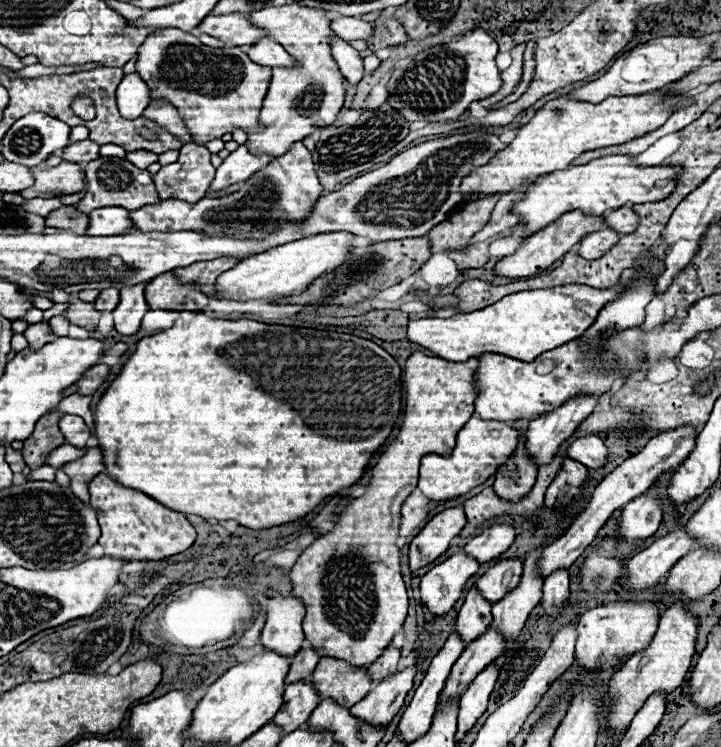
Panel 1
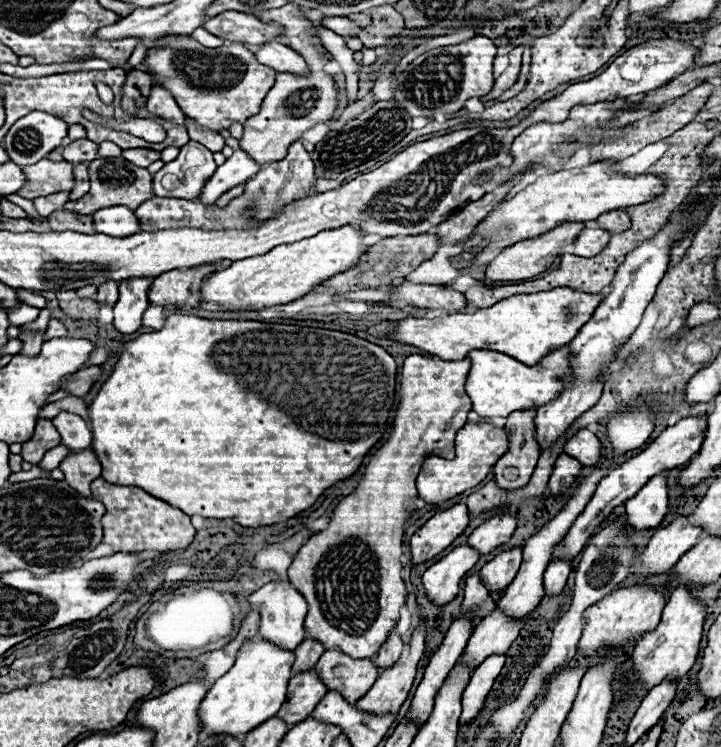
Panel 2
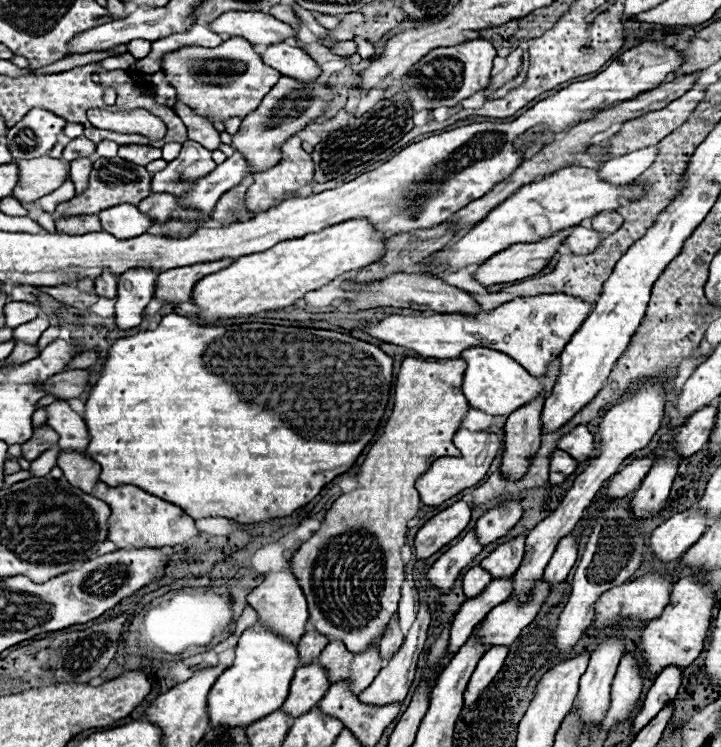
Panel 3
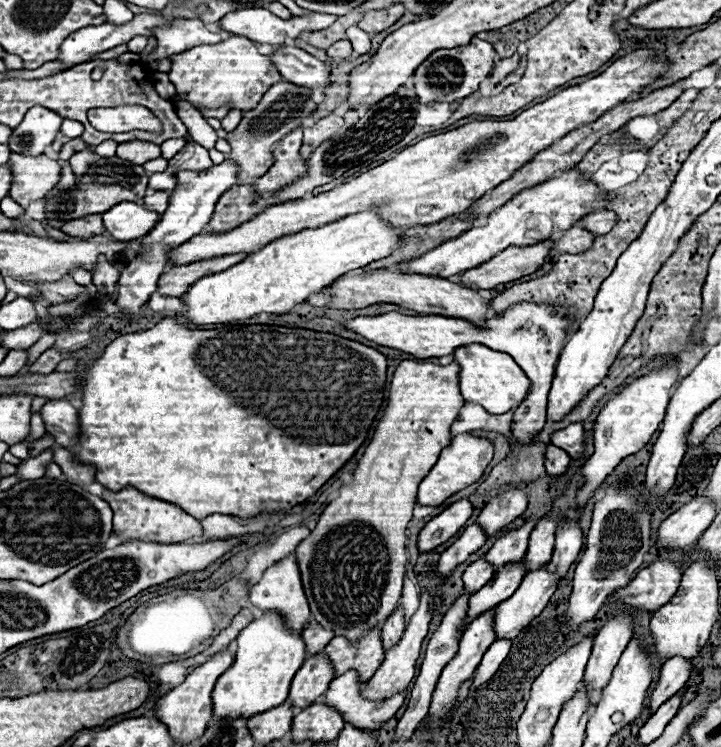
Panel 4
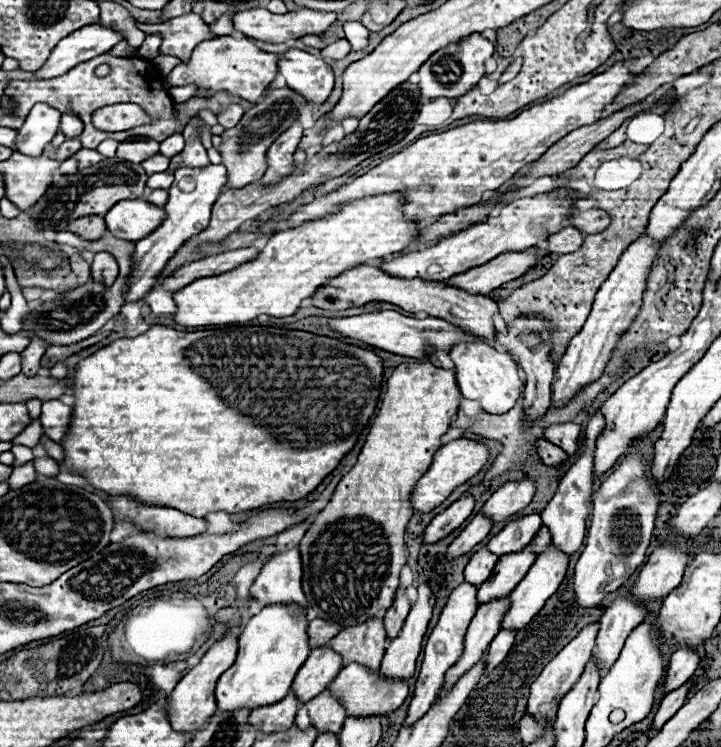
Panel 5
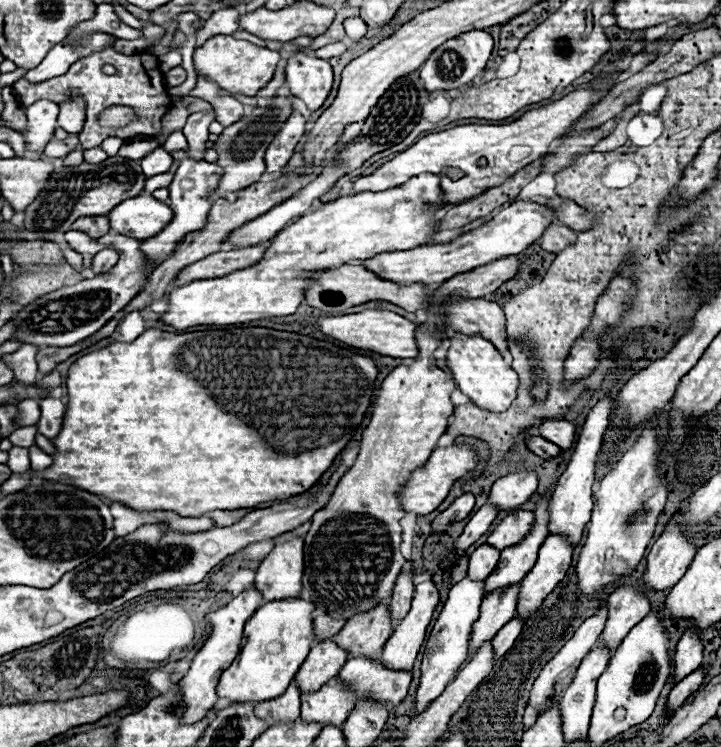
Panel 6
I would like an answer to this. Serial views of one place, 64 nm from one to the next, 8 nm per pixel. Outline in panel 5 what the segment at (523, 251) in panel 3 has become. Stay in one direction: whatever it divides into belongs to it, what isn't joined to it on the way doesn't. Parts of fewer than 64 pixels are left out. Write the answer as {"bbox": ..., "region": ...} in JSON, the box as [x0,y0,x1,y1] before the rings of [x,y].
{"bbox":[448,250,536,294],"region":[[[534,250],[524,252],[504,252],[490,260],[488,264],[482,264],[478,268],[470,268],[468,272],[462,272],[460,276],[452,276],[448,284],[454,288],[460,288],[470,294],[488,294],[502,286],[504,282],[516,280],[528,268],[532,268],[536,262]]]}

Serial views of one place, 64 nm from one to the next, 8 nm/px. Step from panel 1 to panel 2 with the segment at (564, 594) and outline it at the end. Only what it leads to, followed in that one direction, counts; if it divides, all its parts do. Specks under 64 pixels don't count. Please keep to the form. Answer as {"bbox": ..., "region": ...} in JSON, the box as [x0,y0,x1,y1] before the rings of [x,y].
{"bbox":[544,558,572,596],"region":[[[554,558],[546,572],[544,572],[544,592],[548,596],[556,596],[560,594],[560,590],[566,586],[566,580],[568,580],[568,574],[572,570],[572,560],[566,560],[566,558]]]}

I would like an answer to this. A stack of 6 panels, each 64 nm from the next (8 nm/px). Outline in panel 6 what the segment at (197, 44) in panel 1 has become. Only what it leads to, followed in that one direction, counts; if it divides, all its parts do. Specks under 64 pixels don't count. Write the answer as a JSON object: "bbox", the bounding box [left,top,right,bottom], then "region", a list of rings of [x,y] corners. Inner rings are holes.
{"bbox":[164,36,280,96],"region":[[[214,36],[194,52],[194,66],[198,74],[206,74],[214,82],[218,82],[220,88],[244,96],[256,96],[258,90],[272,80],[278,60],[280,60],[278,52],[260,48],[246,40],[234,40],[232,36]],[[176,66],[176,68],[172,68],[170,72],[164,74],[164,84],[166,84],[168,88],[180,86],[184,80],[186,80],[186,70],[184,70],[182,66]]]}

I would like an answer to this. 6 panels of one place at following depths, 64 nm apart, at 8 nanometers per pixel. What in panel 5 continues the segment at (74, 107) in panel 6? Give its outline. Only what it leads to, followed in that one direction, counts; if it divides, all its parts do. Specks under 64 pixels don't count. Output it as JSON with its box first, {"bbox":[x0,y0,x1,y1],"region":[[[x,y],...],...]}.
{"bbox":[60,112,82,136],"region":[[[64,112],[60,120],[60,132],[64,132],[66,136],[80,136],[82,120],[72,112]]]}

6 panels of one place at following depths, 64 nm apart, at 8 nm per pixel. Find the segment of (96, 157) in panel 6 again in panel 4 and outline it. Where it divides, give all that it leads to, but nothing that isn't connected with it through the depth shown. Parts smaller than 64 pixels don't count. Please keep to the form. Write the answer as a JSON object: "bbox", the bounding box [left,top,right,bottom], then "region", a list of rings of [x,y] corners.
{"bbox":[70,150,96,176],"region":[[[80,150],[70,158],[70,164],[76,176],[82,176],[88,170],[88,164],[94,164],[94,162],[96,162],[96,154],[92,150]]]}

